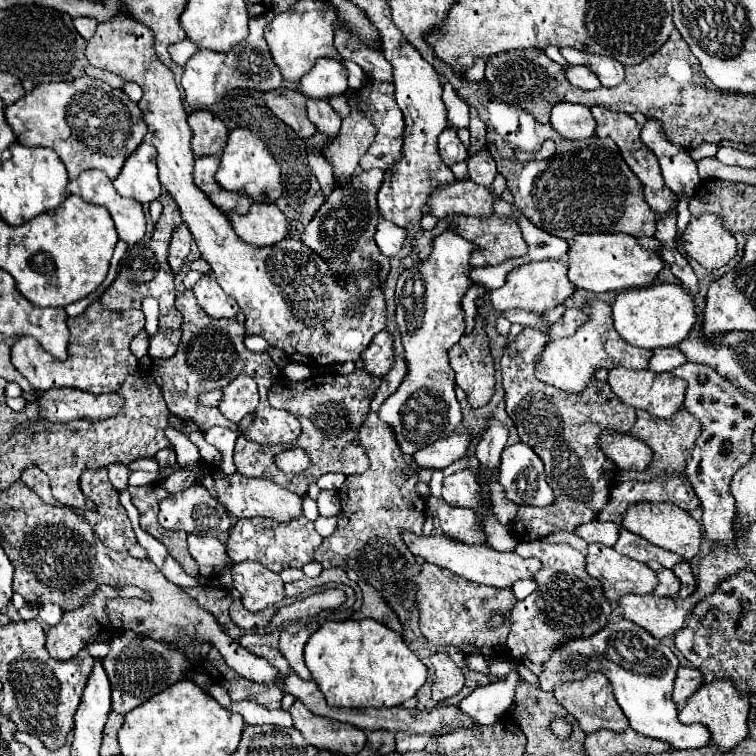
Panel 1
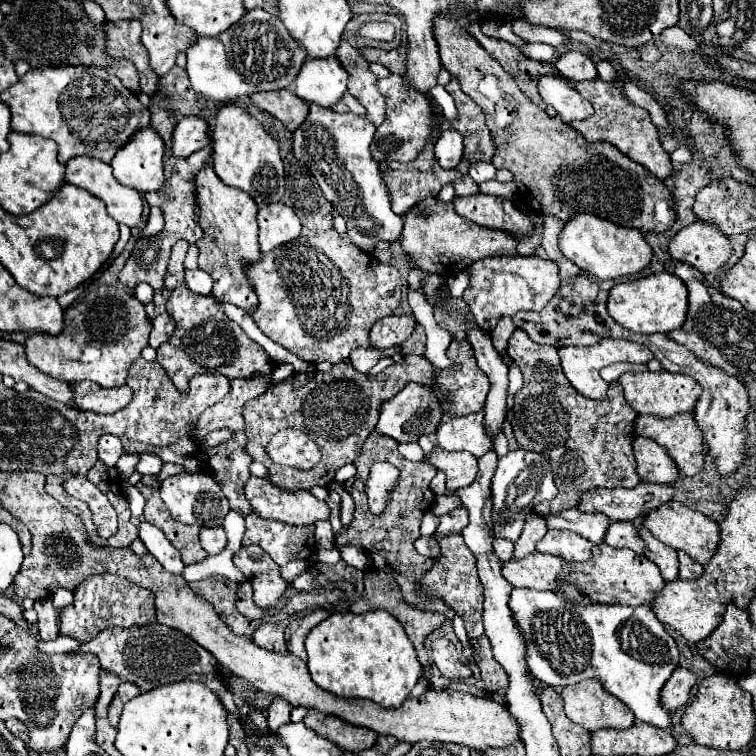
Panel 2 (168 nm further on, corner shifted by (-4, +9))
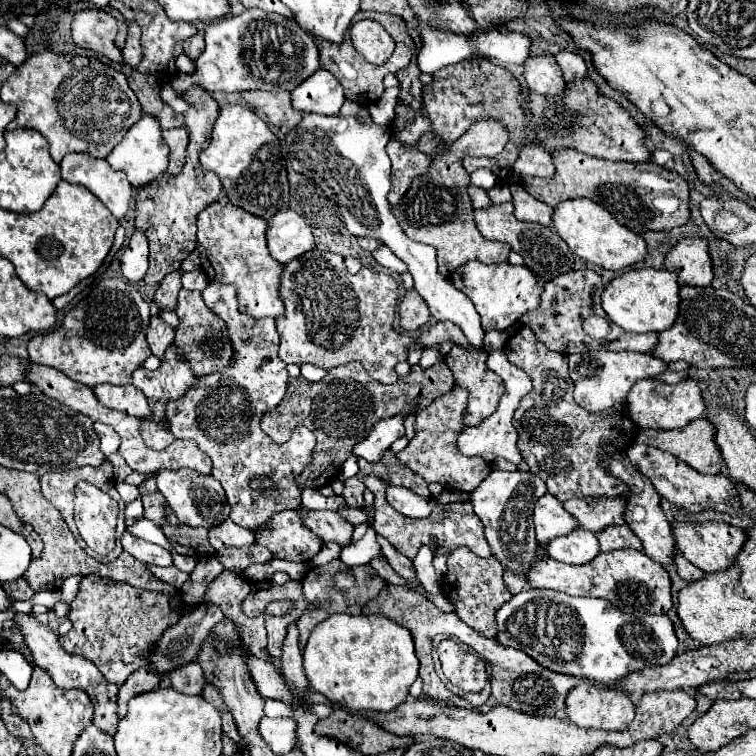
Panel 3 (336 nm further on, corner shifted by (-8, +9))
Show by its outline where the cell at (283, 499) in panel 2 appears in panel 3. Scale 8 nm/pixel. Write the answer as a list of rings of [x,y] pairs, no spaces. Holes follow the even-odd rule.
[[[298,507],[302,515],[304,525],[316,533],[322,541],[336,541],[340,545],[348,545],[354,527],[342,519],[338,513],[334,511],[316,511],[316,509],[306,509],[306,507]]]

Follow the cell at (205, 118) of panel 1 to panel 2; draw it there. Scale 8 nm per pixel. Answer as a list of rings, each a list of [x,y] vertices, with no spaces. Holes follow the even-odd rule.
[[[198,115],[180,119],[176,123],[176,129],[172,131],[172,155],[188,157],[196,149],[202,149],[204,145],[208,145],[206,131],[208,131],[208,123]]]

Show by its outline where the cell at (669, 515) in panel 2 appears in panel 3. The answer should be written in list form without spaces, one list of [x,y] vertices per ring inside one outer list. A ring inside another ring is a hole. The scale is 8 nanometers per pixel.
[[[706,521],[706,523],[674,523],[672,525],[672,535],[676,539],[676,547],[678,551],[696,567],[700,567],[704,573],[714,573],[720,569],[726,569],[734,559],[736,559],[736,551],[740,551],[742,543],[744,543],[744,531],[722,523],[722,521]]]

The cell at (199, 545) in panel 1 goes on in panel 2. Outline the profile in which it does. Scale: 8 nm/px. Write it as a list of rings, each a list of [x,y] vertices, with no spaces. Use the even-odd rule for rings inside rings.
[[[202,527],[200,543],[208,551],[208,555],[216,555],[226,547],[226,533],[222,527]]]

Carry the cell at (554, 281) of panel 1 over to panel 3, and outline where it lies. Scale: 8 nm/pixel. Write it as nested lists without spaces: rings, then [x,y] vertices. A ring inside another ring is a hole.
[[[468,261],[464,267],[456,269],[450,275],[452,283],[468,295],[474,303],[478,315],[482,317],[482,327],[486,331],[504,331],[508,325],[514,325],[524,313],[536,309],[540,305],[540,295],[544,285],[540,279],[526,267],[526,265],[512,265],[512,263],[480,263]]]

